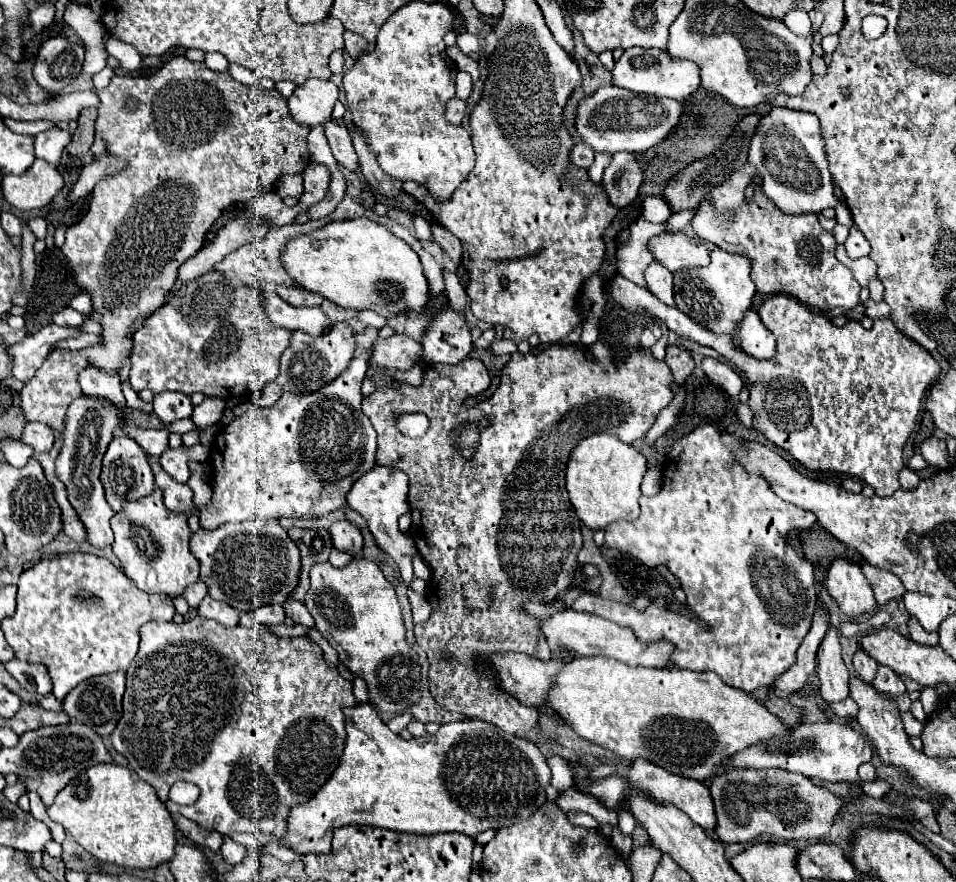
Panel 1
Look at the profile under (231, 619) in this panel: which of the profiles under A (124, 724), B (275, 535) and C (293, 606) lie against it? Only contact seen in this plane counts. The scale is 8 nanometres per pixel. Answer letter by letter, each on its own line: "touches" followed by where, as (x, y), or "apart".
A: touches (218, 622)
B: touches (225, 602)
C: apart

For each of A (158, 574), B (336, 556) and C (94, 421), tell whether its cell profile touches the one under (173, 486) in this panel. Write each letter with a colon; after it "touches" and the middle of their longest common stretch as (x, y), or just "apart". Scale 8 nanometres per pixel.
A: touches (166, 506)
B: apart
C: apart

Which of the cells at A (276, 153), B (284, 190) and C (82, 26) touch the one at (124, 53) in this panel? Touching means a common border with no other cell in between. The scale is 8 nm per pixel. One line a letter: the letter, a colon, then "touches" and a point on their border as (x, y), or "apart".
A: touches (130, 72)
B: apart
C: touches (105, 46)

